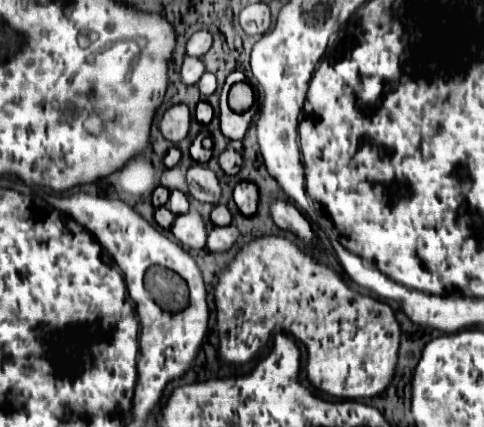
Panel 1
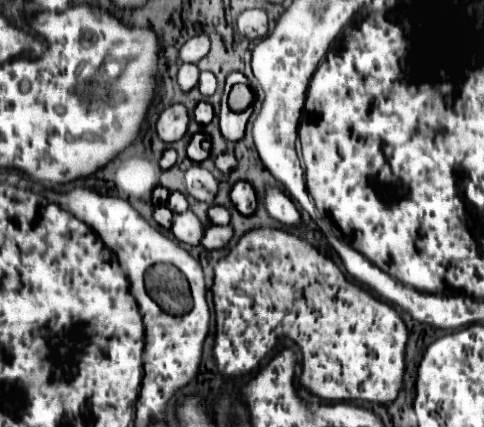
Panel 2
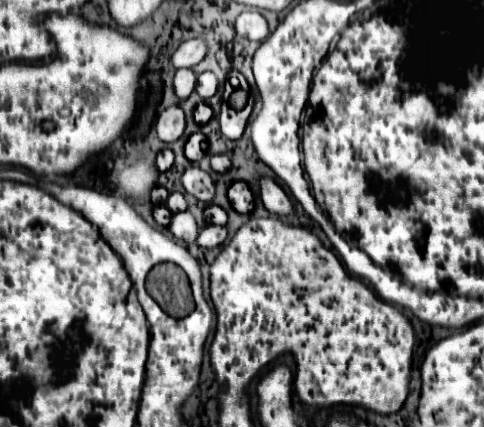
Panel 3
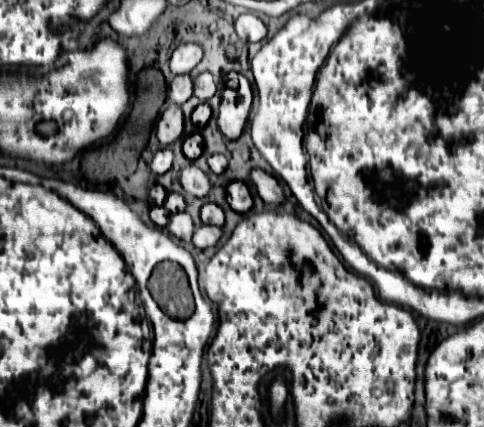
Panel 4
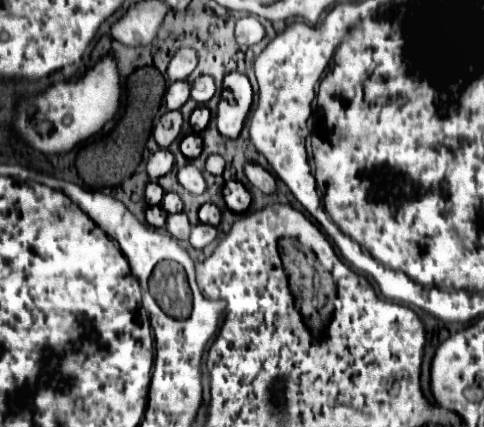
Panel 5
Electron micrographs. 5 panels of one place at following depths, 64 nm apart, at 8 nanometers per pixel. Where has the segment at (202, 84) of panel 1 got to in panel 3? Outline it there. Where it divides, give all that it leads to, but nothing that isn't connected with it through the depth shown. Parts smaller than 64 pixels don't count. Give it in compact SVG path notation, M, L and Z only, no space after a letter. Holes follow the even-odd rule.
M202 72L202 74L198 76L198 82L196 82L196 92L198 92L204 100L208 100L210 96L216 94L216 86L218 86L216 76L214 76L212 72Z

